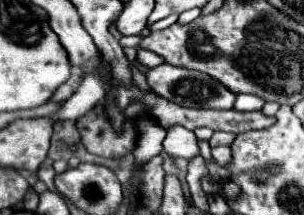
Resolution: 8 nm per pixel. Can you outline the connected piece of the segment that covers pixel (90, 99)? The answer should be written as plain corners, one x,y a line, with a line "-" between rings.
85,75
79,89
65,101
65,107
53,115
53,119
79,119
89,113
89,109
93,109
105,95
104,82
95,75

